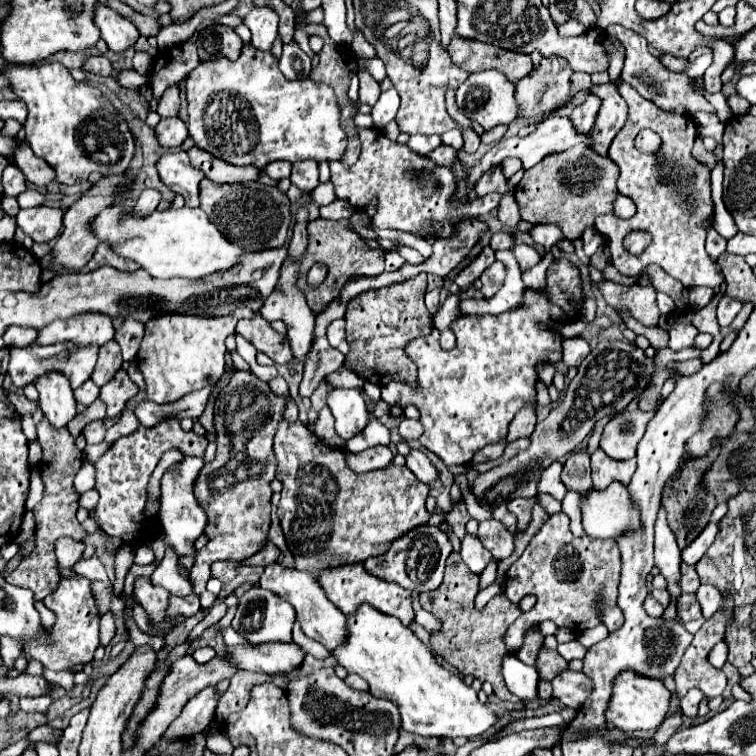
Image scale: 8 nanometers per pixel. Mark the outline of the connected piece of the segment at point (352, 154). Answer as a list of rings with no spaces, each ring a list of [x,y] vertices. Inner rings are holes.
[[[330,37],[324,39],[324,49],[320,51],[320,65],[312,69],[310,79],[316,83],[326,83],[336,91],[338,105],[342,109],[342,129],[348,135],[348,149],[344,153],[342,163],[354,163],[360,155],[360,139],[356,137],[356,123],[354,115],[358,113],[358,105],[348,97],[350,79],[358,73],[358,59],[356,55]]]

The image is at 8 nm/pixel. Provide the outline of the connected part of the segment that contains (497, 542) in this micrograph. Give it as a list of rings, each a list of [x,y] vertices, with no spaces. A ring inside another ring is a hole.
[[[496,519],[482,521],[480,529],[478,529],[478,537],[484,543],[484,547],[494,555],[494,559],[498,559],[498,561],[510,557],[514,551],[514,533],[510,533]]]

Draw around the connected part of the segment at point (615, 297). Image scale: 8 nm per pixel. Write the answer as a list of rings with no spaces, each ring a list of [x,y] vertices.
[[[600,281],[598,289],[610,307],[628,309],[634,315],[634,319],[648,327],[658,325],[660,309],[656,305],[656,291],[652,287],[622,287],[612,281]]]

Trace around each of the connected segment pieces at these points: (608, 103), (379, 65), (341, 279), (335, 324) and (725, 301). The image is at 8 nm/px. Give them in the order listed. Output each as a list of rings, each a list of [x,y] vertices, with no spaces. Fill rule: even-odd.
[[[606,83],[606,85],[594,85],[592,93],[596,97],[600,97],[600,111],[596,117],[596,123],[592,127],[592,135],[586,141],[586,145],[600,153],[602,157],[608,153],[608,147],[612,143],[612,139],[616,137],[618,129],[624,127],[626,123],[626,101],[620,97],[618,87],[614,83]]]
[[[360,59],[360,61],[366,65],[366,69],[370,71],[370,75],[372,75],[374,79],[378,79],[378,81],[384,79],[386,69],[384,69],[384,63],[382,63],[380,59]]]
[[[316,219],[307,225],[309,244],[306,253],[299,264],[299,275],[297,285],[302,290],[308,305],[314,313],[320,313],[328,307],[332,299],[340,295],[340,289],[356,277],[376,277],[384,271],[384,251],[382,249],[370,249],[366,241],[348,229],[348,220],[332,221],[326,219]],[[316,263],[322,263],[328,267],[326,279],[318,287],[310,287],[307,283],[307,273]]]
[[[336,319],[328,325],[328,341],[332,347],[336,347],[340,353],[348,355],[350,351],[350,345],[346,341],[346,335],[344,335],[344,319]]]
[[[722,293],[720,301],[718,301],[718,323],[720,323],[720,327],[728,327],[740,309],[742,309],[740,299],[734,299],[734,297]]]

